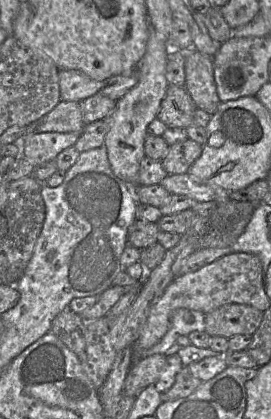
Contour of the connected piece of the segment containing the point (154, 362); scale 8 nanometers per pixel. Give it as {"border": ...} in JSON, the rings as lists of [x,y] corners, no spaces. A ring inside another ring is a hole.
{"border":[[[164,354],[137,358],[126,376],[124,395],[136,398],[148,385],[155,384],[166,358],[167,355]]]}

